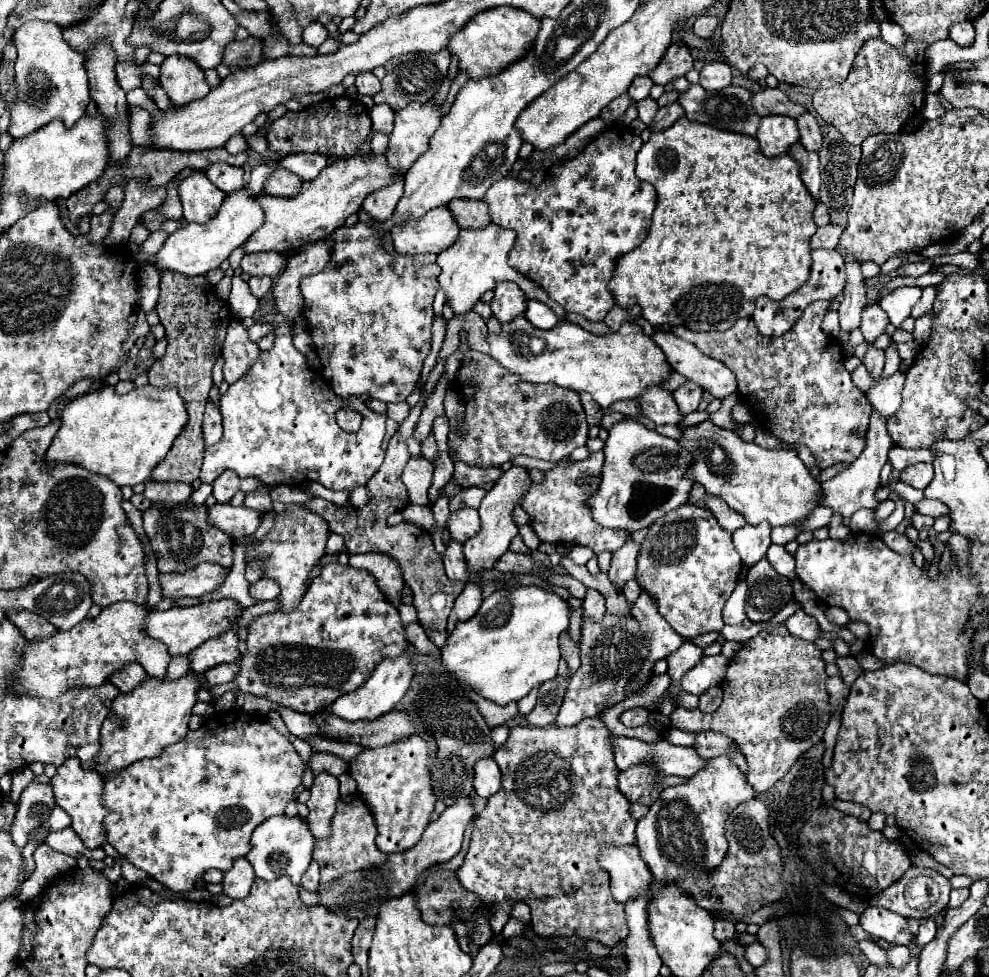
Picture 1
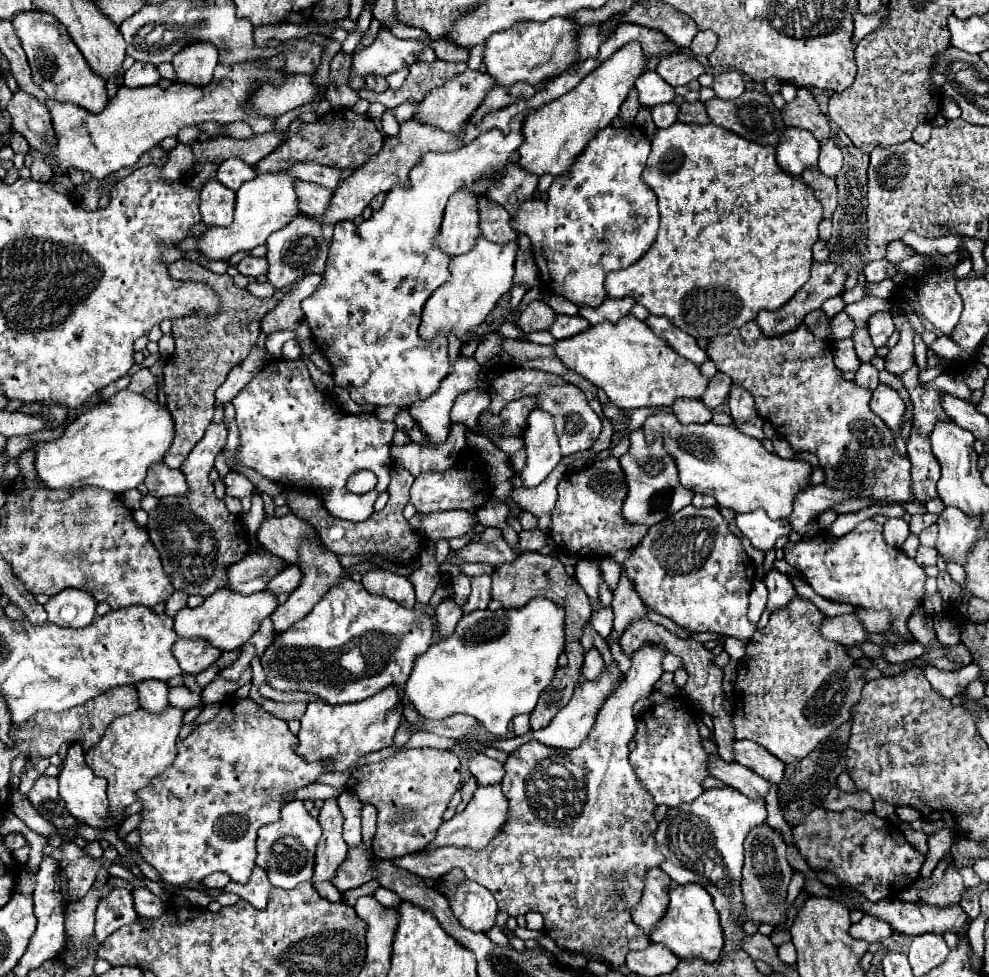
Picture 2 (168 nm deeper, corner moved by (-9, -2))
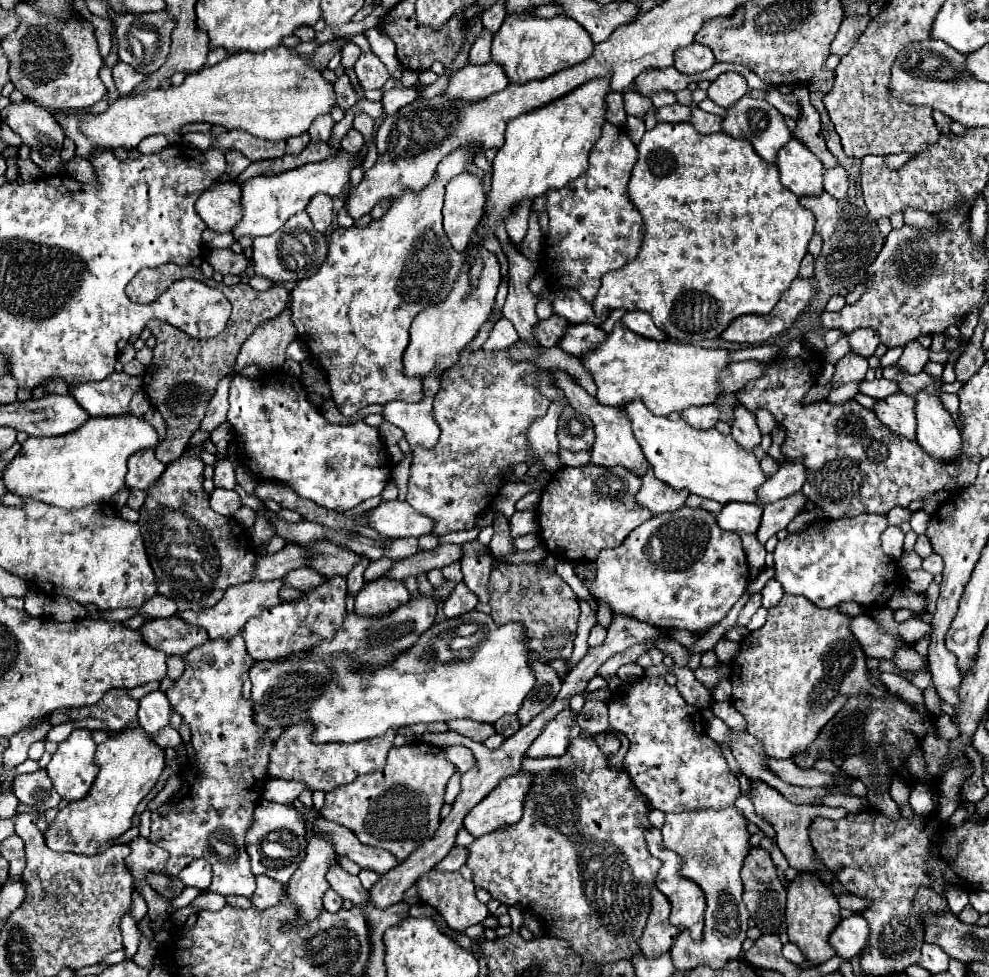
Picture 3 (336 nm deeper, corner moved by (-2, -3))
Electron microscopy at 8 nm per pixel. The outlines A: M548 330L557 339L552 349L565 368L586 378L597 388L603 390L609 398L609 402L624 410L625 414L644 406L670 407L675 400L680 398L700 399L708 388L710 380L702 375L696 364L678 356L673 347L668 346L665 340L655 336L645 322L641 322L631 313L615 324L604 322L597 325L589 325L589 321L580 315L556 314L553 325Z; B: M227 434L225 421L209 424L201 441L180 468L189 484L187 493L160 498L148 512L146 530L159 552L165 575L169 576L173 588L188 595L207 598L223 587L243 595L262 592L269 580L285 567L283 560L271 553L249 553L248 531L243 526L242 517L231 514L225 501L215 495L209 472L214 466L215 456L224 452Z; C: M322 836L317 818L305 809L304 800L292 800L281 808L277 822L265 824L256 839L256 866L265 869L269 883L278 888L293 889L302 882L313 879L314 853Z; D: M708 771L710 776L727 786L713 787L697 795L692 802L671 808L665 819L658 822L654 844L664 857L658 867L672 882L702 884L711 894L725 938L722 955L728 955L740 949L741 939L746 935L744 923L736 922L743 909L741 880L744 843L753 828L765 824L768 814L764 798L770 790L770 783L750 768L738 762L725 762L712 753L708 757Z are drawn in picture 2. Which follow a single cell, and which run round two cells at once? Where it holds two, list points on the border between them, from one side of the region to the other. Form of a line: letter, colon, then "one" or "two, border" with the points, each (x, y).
A: two, border (590, 325), (582, 331), (569, 337), (562, 337), (557, 341)
B: two, border (248, 553), (235, 561), (225, 571), (226, 580), (223, 584), (224, 586)
C: one
D: two, border (727, 786), (731, 785), (750, 798), (763, 799)

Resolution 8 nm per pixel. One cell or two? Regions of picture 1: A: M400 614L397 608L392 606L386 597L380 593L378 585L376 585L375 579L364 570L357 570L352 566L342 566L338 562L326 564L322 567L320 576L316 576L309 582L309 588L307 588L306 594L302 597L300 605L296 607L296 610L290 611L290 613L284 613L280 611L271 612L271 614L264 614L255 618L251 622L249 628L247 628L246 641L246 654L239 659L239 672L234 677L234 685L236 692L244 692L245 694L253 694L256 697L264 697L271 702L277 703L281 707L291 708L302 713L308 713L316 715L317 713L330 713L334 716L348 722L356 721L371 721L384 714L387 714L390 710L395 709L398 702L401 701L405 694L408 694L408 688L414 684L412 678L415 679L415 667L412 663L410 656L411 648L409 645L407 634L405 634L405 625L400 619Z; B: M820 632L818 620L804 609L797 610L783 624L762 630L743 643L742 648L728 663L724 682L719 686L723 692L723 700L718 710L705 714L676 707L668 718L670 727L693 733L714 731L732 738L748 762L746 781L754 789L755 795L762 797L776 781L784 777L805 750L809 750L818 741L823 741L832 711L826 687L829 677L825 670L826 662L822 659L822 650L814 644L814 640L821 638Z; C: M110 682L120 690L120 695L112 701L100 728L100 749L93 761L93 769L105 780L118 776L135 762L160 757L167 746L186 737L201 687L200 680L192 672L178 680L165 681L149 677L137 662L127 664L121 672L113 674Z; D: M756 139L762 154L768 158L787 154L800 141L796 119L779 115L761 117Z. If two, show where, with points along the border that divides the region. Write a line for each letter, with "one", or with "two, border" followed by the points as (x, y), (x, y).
A: two, border (408, 644), (397, 657), (386, 657), (371, 672), (362, 685), (336, 698), (323, 712)
B: two, border (785, 622), (786, 627), (794, 635), (813, 642)
C: two, border (149, 677), (146, 677), (134, 688), (120, 693)
D: one

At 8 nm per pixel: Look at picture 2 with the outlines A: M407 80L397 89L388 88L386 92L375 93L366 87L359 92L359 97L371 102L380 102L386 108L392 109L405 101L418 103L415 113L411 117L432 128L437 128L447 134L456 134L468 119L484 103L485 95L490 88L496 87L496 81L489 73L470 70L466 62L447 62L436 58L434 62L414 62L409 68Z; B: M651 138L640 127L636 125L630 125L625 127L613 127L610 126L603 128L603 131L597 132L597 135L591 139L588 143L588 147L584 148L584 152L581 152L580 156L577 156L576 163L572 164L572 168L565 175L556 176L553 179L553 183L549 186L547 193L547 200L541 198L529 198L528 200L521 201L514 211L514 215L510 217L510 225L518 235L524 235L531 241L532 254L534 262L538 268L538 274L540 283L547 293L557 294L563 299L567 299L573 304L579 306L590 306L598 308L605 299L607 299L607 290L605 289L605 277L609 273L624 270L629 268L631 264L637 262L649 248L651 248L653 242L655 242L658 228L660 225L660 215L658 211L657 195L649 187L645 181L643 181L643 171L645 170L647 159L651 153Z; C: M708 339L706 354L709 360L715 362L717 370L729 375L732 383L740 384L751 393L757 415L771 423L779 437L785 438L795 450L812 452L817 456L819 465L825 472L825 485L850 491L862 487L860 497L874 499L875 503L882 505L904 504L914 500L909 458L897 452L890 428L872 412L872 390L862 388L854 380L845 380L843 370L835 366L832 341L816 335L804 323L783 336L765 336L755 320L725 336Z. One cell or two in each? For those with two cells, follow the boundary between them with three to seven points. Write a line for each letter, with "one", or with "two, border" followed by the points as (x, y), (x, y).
A: two, border (467, 66), (463, 71), (457, 72), (440, 85), (434, 87), (418, 103)
B: one
C: one

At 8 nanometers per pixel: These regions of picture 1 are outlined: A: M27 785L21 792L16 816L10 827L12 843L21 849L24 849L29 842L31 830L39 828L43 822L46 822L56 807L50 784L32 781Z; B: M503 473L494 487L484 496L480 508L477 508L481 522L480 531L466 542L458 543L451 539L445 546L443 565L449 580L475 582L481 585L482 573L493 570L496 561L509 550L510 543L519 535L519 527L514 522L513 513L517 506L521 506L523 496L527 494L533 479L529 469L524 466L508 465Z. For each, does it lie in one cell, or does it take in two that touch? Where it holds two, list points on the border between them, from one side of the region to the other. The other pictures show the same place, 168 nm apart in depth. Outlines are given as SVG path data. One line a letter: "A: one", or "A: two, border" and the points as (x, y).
A: one
B: two, border (462, 543), (461, 548), (469, 581)

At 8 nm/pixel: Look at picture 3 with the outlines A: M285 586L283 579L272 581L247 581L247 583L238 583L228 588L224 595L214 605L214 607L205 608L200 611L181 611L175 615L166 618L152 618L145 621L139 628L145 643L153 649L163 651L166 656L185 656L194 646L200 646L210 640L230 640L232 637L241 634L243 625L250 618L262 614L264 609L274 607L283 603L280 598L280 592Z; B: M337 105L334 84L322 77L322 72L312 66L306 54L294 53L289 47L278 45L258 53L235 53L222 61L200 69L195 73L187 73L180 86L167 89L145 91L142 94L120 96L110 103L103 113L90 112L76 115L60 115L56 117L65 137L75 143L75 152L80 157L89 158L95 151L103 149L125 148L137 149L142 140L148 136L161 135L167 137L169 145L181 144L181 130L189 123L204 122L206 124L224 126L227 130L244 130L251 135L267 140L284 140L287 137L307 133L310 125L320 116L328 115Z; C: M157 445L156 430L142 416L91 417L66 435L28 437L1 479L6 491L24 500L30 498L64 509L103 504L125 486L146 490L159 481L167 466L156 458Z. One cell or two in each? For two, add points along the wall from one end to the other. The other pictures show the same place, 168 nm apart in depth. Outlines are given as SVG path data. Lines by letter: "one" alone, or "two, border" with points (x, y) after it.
A: two, border (176, 614), (187, 623), (197, 624), (202, 627), (206, 631), (208, 638)
B: one
C: two, border (154, 448), (143, 448), (127, 460), (124, 478), (125, 485)

